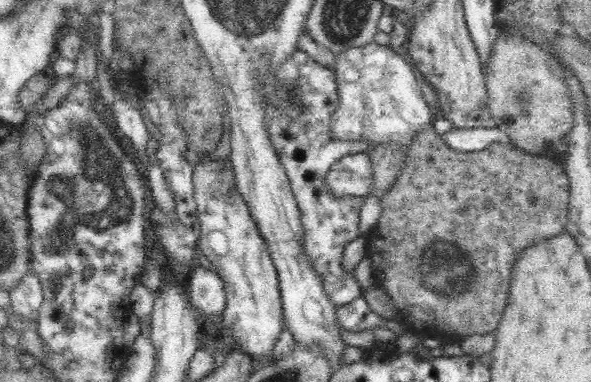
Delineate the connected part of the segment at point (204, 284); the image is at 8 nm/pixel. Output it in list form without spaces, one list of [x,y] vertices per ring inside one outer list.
[[[195,268],[188,278],[189,302],[198,313],[202,313],[201,322],[206,321],[204,316],[222,315],[226,305],[226,292],[218,273]]]

